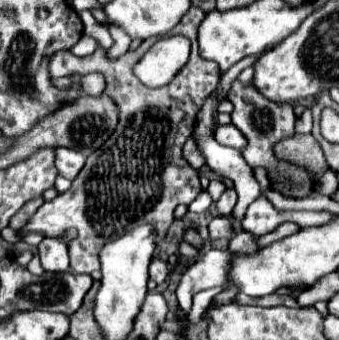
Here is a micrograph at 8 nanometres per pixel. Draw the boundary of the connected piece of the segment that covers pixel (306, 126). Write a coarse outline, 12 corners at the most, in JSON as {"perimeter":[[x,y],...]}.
{"perimeter":[[309,108],[297,118],[297,134],[312,132],[313,118]]}

